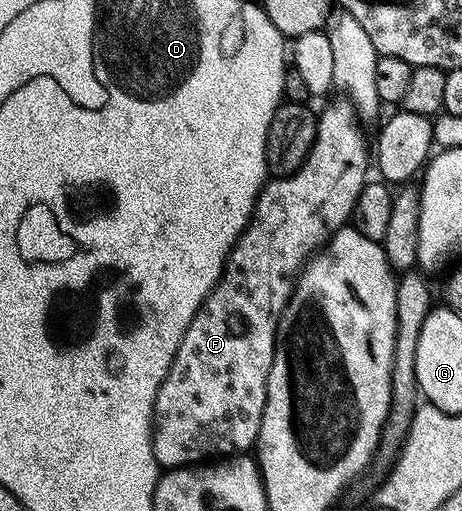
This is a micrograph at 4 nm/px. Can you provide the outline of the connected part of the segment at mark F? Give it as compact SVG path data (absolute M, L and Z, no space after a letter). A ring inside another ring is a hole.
M340 100L331 102L322 111L304 163L289 177L274 176L266 180L253 208L252 220L225 260L221 280L206 295L175 351L175 359L153 404L153 454L158 466L166 470L193 467L226 455L241 455L256 446L281 314L306 261L332 234L350 224L359 191L363 191L371 173L371 145L365 142L362 118L348 100Z

